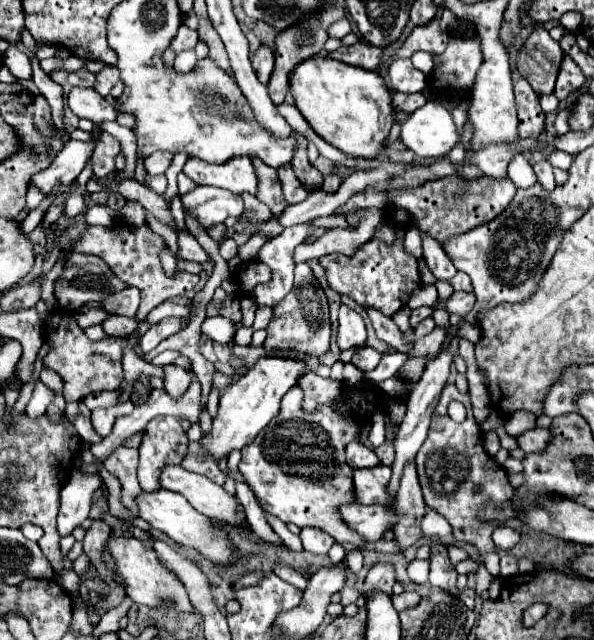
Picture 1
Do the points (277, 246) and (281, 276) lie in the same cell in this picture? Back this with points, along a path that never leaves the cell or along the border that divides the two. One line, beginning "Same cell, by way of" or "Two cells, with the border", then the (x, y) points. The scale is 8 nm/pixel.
Same cell, by way of (284, 261)

